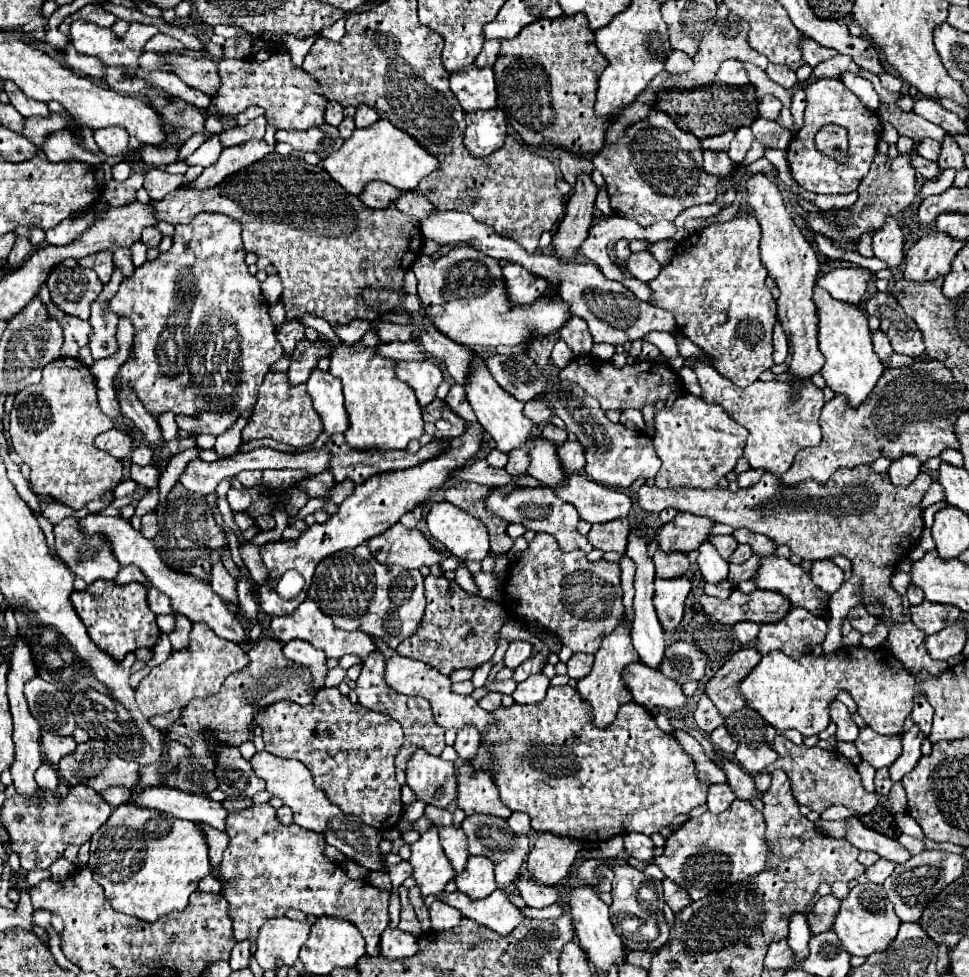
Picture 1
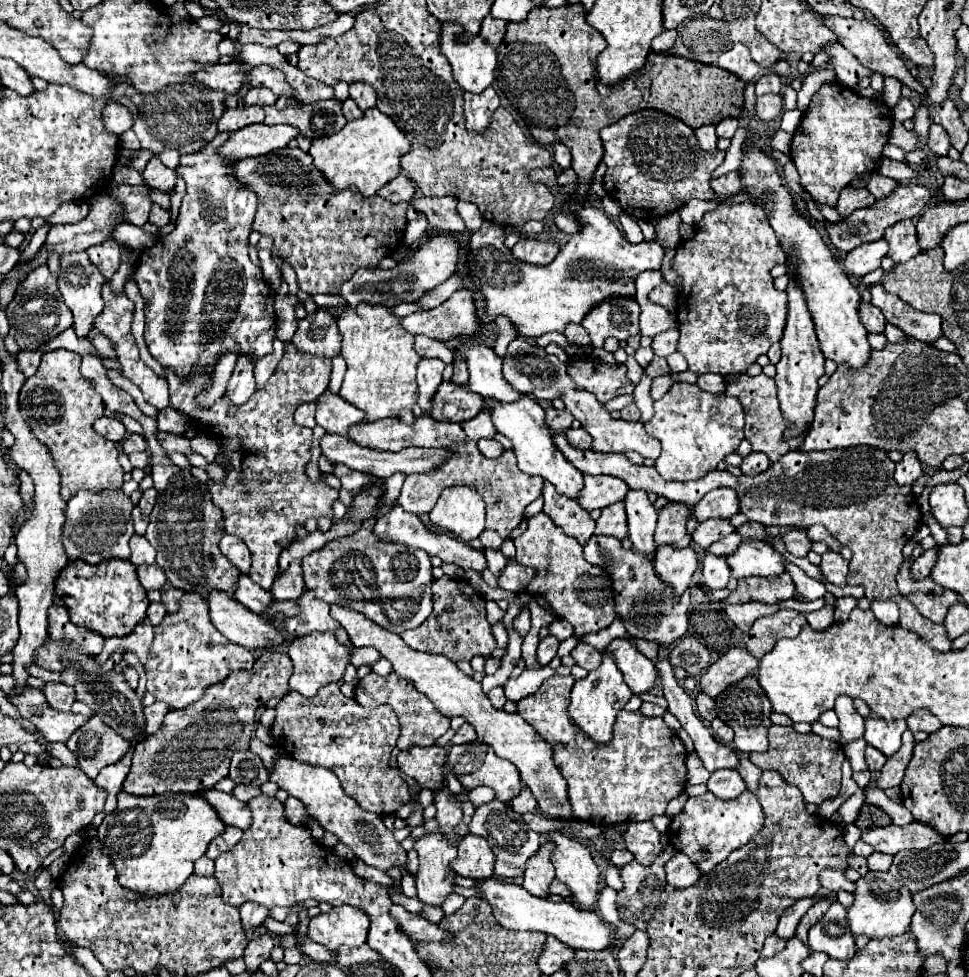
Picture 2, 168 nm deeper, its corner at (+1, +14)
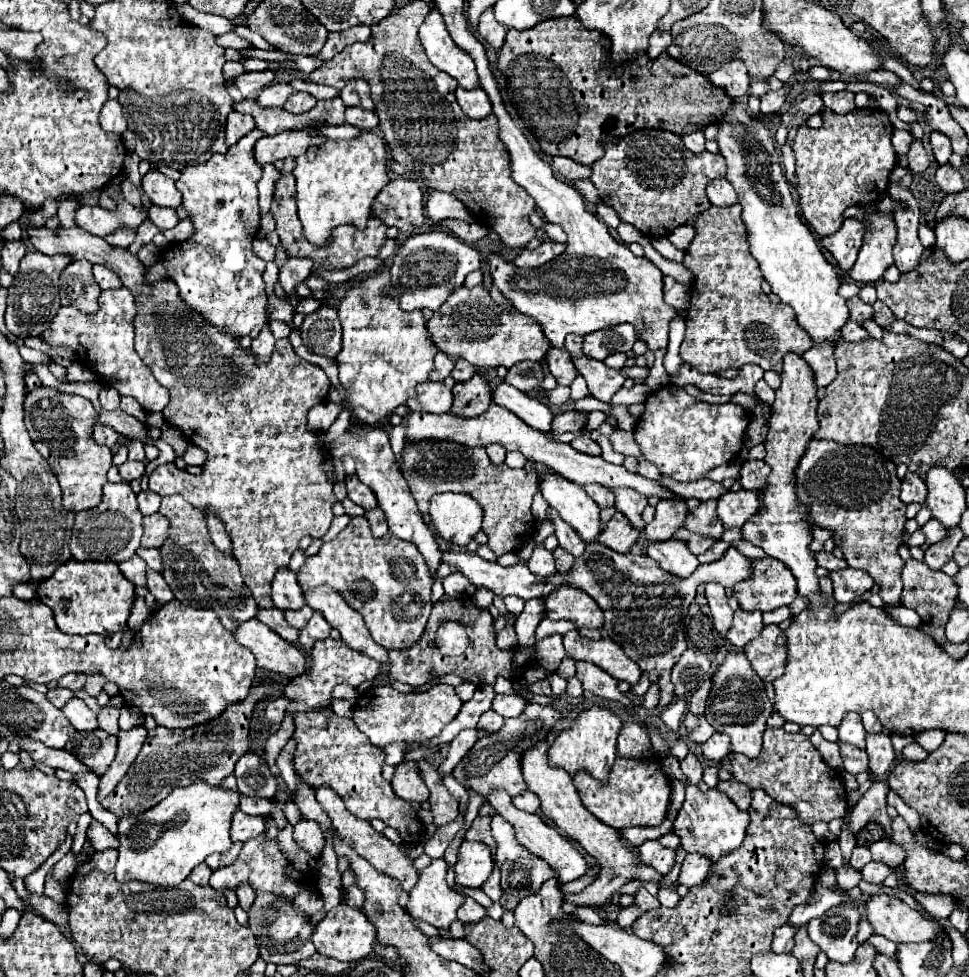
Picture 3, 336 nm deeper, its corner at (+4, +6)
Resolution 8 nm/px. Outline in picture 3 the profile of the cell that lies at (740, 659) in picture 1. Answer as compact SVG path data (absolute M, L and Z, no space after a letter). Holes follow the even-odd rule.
M710 678L704 682L704 686L700 686L688 700L688 712L694 716L704 716L704 706L706 706L706 698L710 692Z

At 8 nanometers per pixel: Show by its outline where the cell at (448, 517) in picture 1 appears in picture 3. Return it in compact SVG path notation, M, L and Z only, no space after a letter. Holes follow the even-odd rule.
M454 492L434 494L428 512L436 532L456 546L466 546L474 538L484 516L480 504L472 496Z

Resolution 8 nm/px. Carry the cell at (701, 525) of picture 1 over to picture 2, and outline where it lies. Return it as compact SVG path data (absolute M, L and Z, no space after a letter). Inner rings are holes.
M717 488L703 496L695 506L689 506L689 514L697 522L709 518L731 518L739 510L739 498L731 488Z

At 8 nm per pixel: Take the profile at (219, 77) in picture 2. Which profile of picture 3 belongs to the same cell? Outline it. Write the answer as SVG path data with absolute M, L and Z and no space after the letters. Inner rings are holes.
M264 70L264 72L246 72L246 74L242 74L242 76L236 78L236 86L238 86L238 90L242 92L242 96L248 98L248 96L256 94L258 90L262 90L264 86L272 84L274 78L276 78L276 74L274 74L272 70Z

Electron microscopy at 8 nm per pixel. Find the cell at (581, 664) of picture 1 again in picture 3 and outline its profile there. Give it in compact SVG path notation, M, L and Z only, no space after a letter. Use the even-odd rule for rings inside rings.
M576 662L576 678L582 682L584 690L590 690L600 698L622 700L622 692L616 686L618 682L614 682L614 678L608 672L602 672L590 662Z

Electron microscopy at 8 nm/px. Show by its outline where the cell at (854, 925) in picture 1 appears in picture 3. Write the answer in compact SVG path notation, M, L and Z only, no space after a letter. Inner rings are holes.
M872 896L866 902L866 910L874 932L896 944L926 942L942 936L938 922L924 918L918 910L900 902L896 896Z

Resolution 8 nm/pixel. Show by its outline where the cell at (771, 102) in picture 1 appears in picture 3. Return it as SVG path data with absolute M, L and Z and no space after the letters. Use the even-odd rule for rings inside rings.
M768 76L768 78L750 78L750 94L754 94L754 96L764 96L766 92L782 88L782 86L784 84L778 78L774 78L774 76Z

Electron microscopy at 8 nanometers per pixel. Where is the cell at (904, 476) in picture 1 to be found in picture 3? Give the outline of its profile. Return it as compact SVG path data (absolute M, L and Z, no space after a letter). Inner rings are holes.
M908 472L908 476L902 480L902 494L900 498L910 504L910 502L918 502L918 504L924 504L926 502L926 484L922 478L914 476L912 472Z

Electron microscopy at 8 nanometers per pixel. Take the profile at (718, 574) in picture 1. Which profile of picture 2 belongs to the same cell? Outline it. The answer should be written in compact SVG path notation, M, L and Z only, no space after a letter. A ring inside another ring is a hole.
M707 552L705 558L701 560L701 564L703 564L703 578L705 578L707 588L725 588L727 586L731 570L729 570L725 556L713 556L711 552Z

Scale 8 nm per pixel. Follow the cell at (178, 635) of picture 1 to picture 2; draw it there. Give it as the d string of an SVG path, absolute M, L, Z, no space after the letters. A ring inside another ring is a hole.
M169 582L165 584L165 588L161 588L161 602L167 608L167 614L175 614L181 606L181 596L185 592L181 592L179 588L173 588Z

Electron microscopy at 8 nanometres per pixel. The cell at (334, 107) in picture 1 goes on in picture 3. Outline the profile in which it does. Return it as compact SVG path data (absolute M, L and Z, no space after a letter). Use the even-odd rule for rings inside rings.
M300 92L300 94L294 94L282 108L286 112L292 112L292 114L302 114L302 112L308 112L310 108L314 108L318 100L306 92Z

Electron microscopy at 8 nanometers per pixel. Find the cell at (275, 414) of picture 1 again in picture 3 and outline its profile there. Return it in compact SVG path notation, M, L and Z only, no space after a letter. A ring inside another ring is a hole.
M30 226L26 234L34 248L42 254L54 256L58 252L66 252L66 256L72 256L72 260L86 258L92 264L102 264L114 270L120 276L122 284L134 294L138 308L134 320L136 352L150 366L154 378L170 392L170 404L162 411L163 417L171 426L180 428L185 439L202 448L208 456L200 475L184 473L174 462L156 466L150 474L150 490L160 496L180 494L192 506L218 514L226 522L228 536L232 538L232 554L240 564L244 582L246 586L250 586L258 608L272 608L274 604L270 600L270 584L274 580L274 574L290 564L290 558L294 550L298 550L298 542L302 536L322 538L334 518L334 484L322 468L330 454L318 446L318 438L306 426L308 410L324 402L328 396L330 380L326 372L320 366L296 356L288 338L276 340L276 348L268 362L258 360L250 348L240 348L236 336L216 328L196 310L192 310L182 300L180 290L176 284L172 284L172 280L158 280L158 284L148 284L146 266L138 260L138 256L122 248L110 248L104 238L92 236L82 228L58 228L58 232L52 232L48 228ZM226 368L238 368L232 374L234 384L228 392Z

